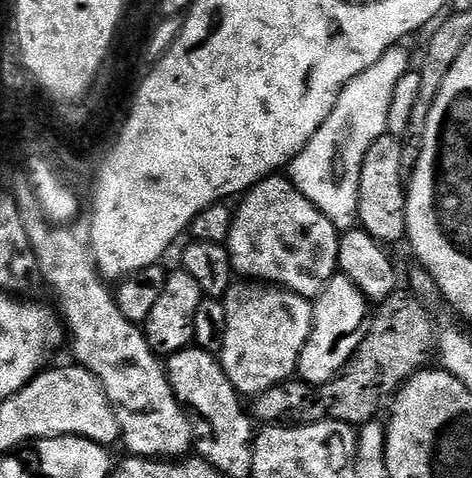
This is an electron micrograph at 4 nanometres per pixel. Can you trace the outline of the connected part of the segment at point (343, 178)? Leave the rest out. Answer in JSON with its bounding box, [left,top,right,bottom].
[291,47,410,231]

